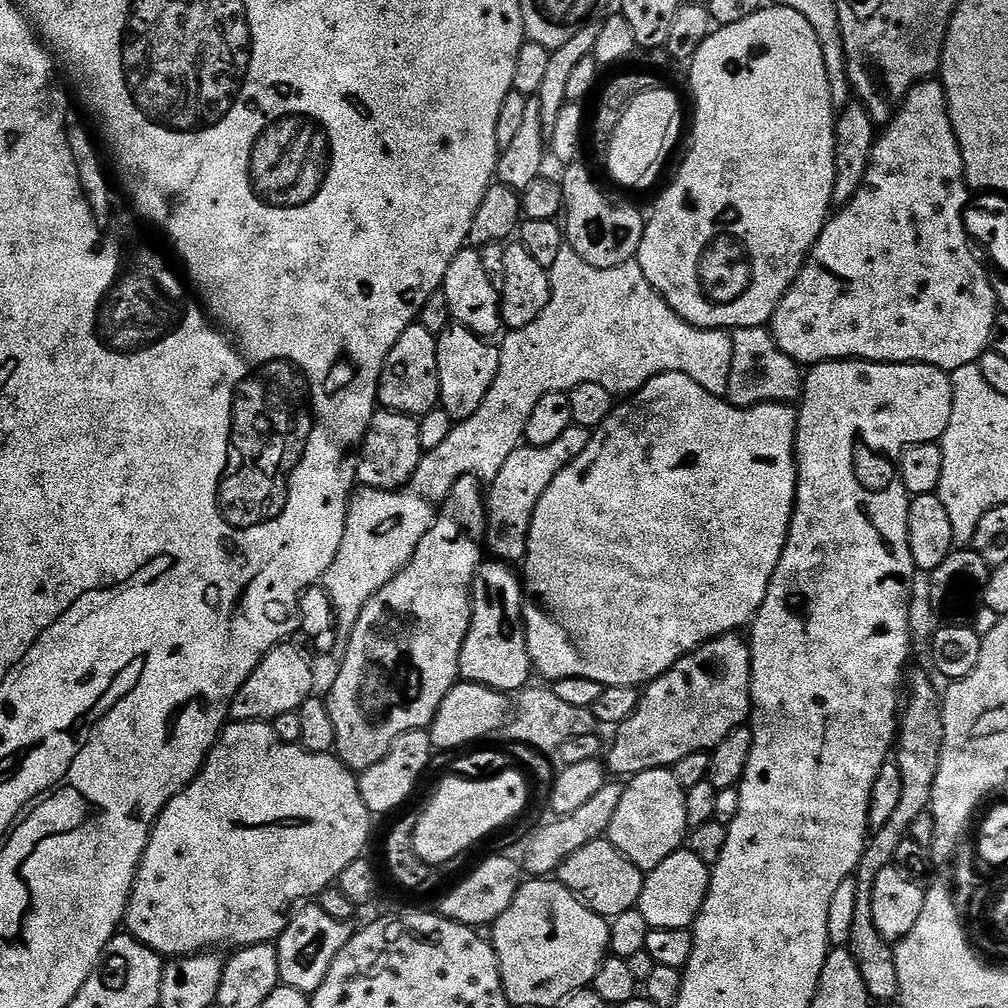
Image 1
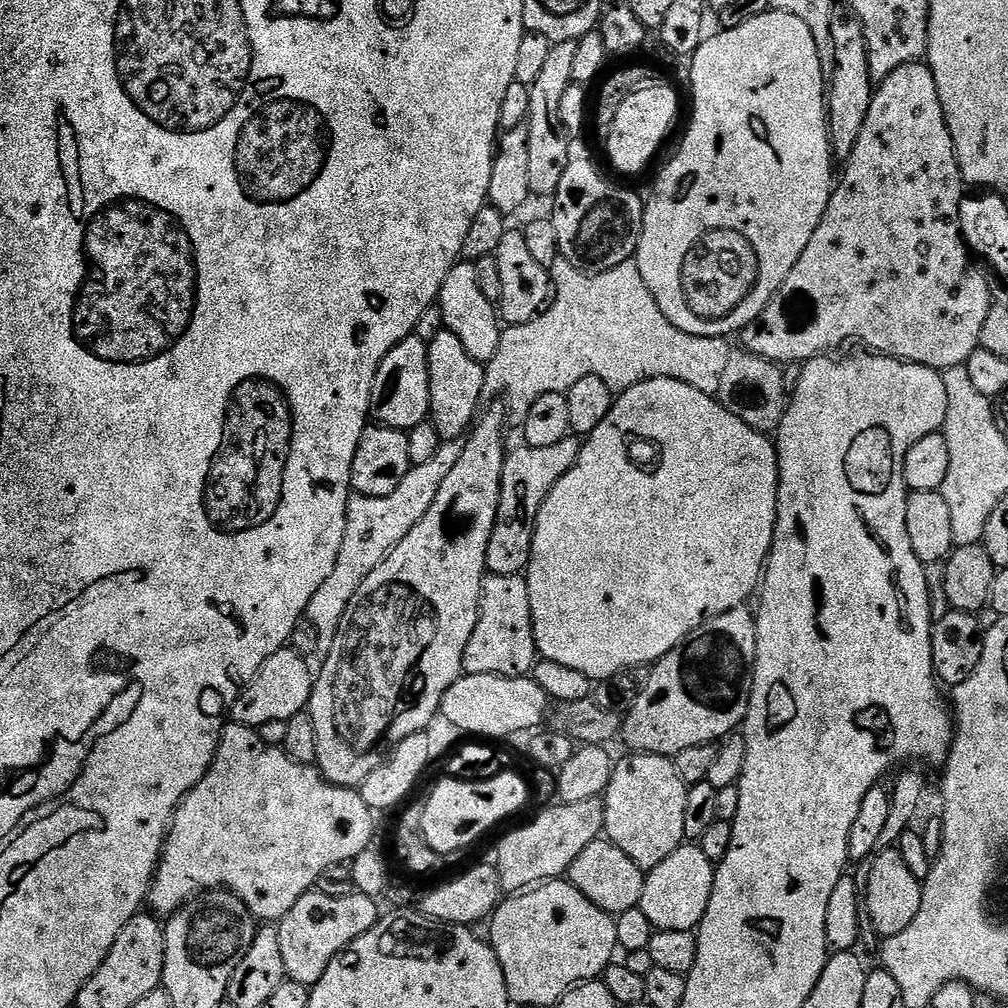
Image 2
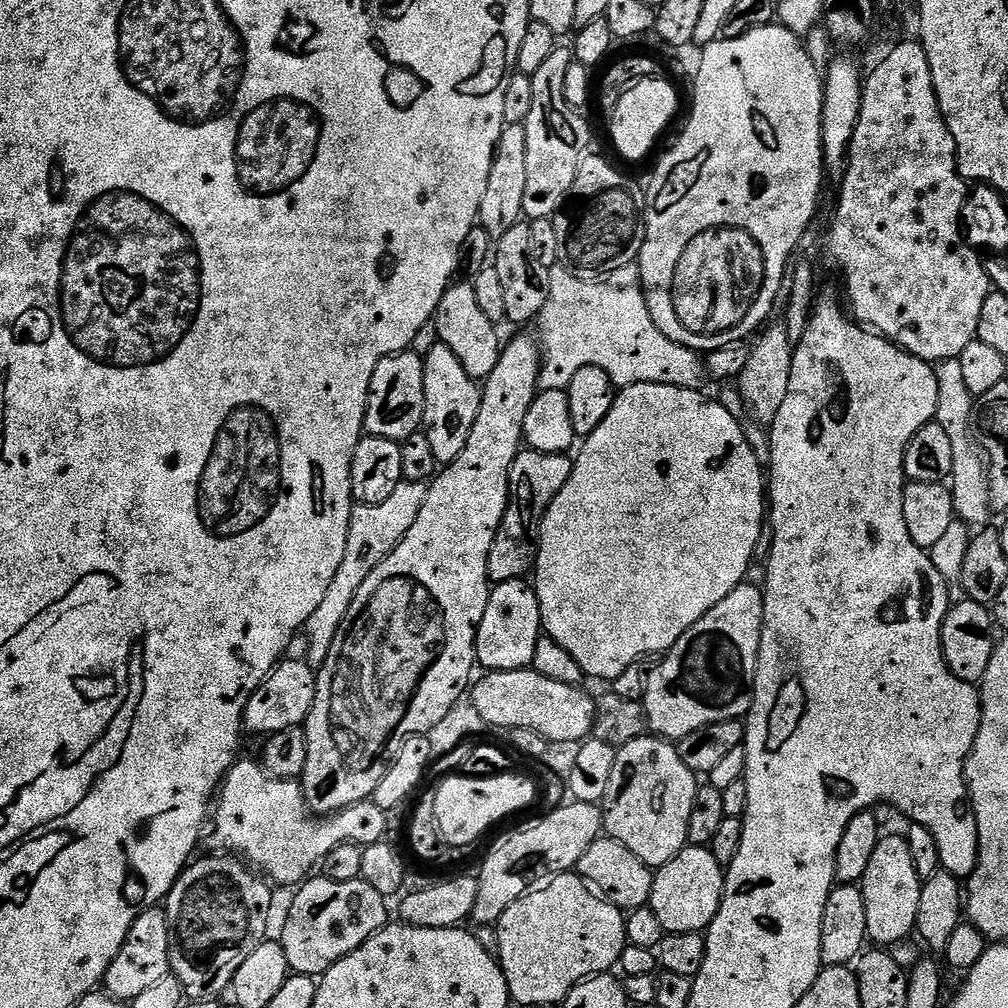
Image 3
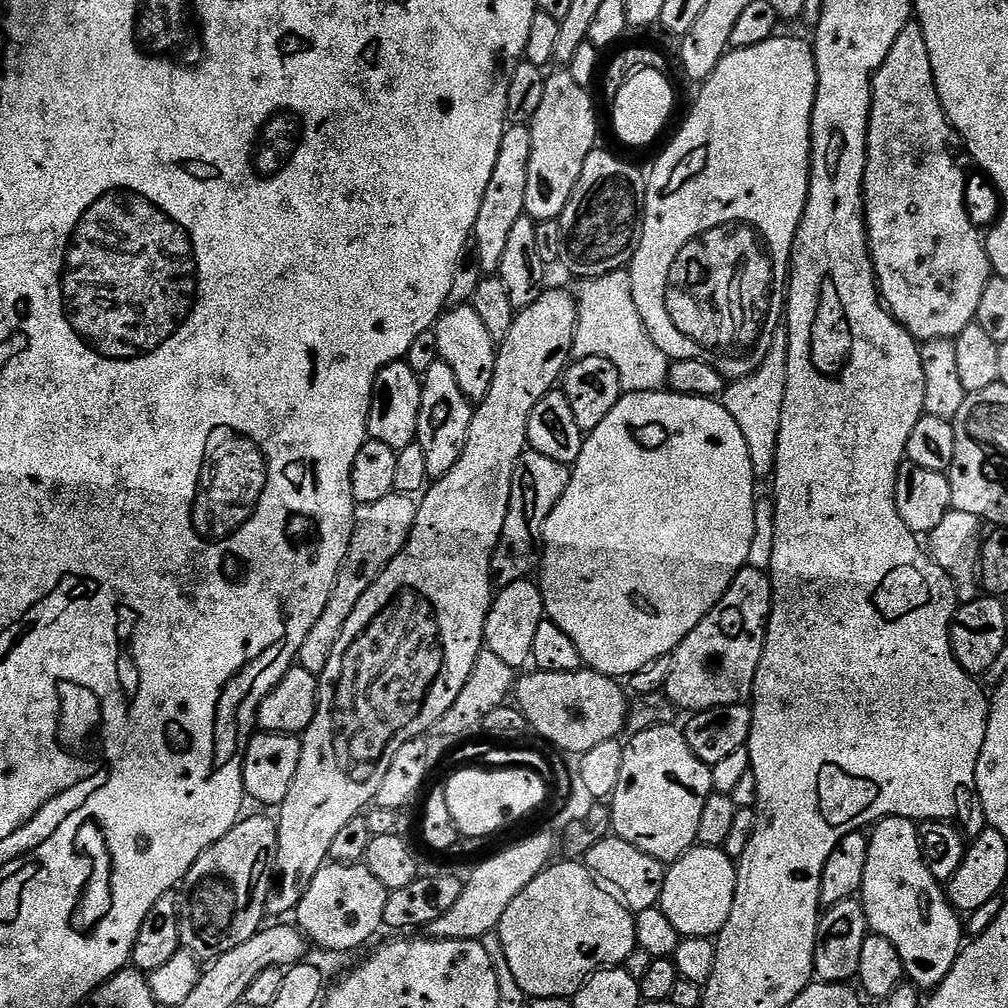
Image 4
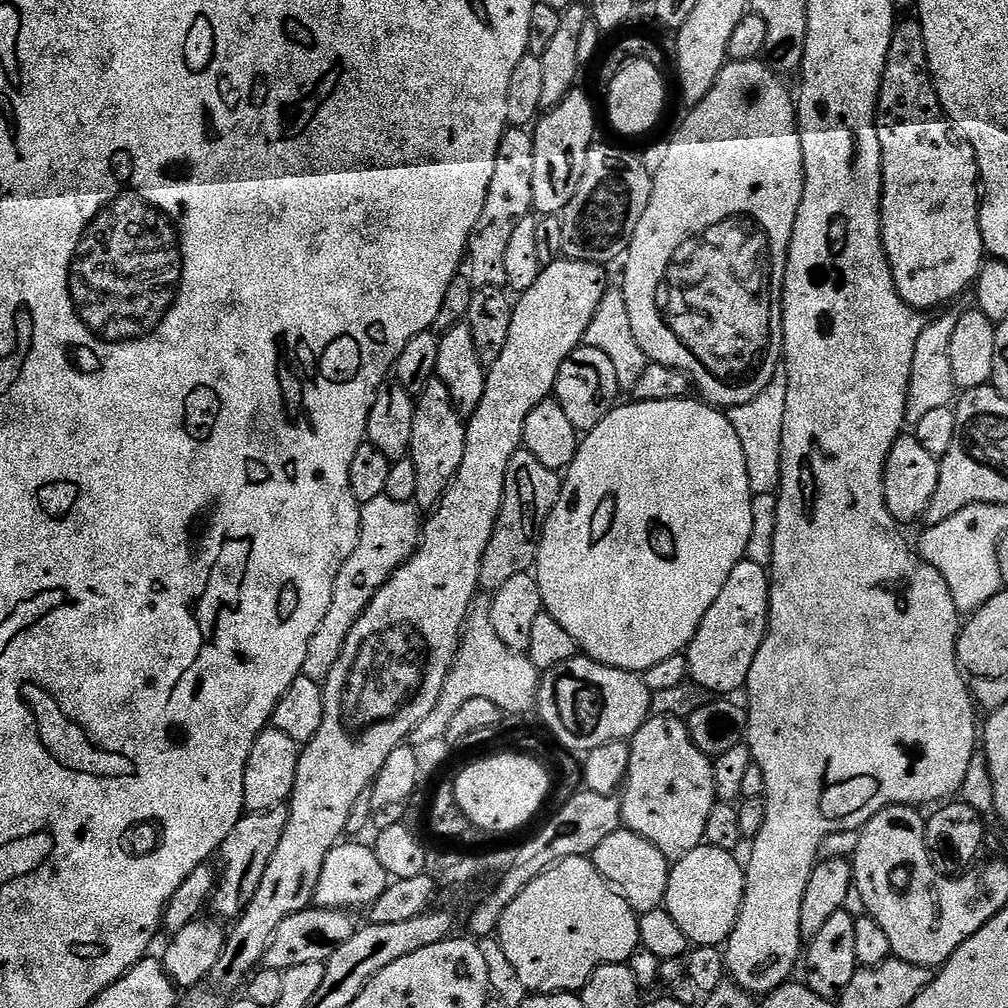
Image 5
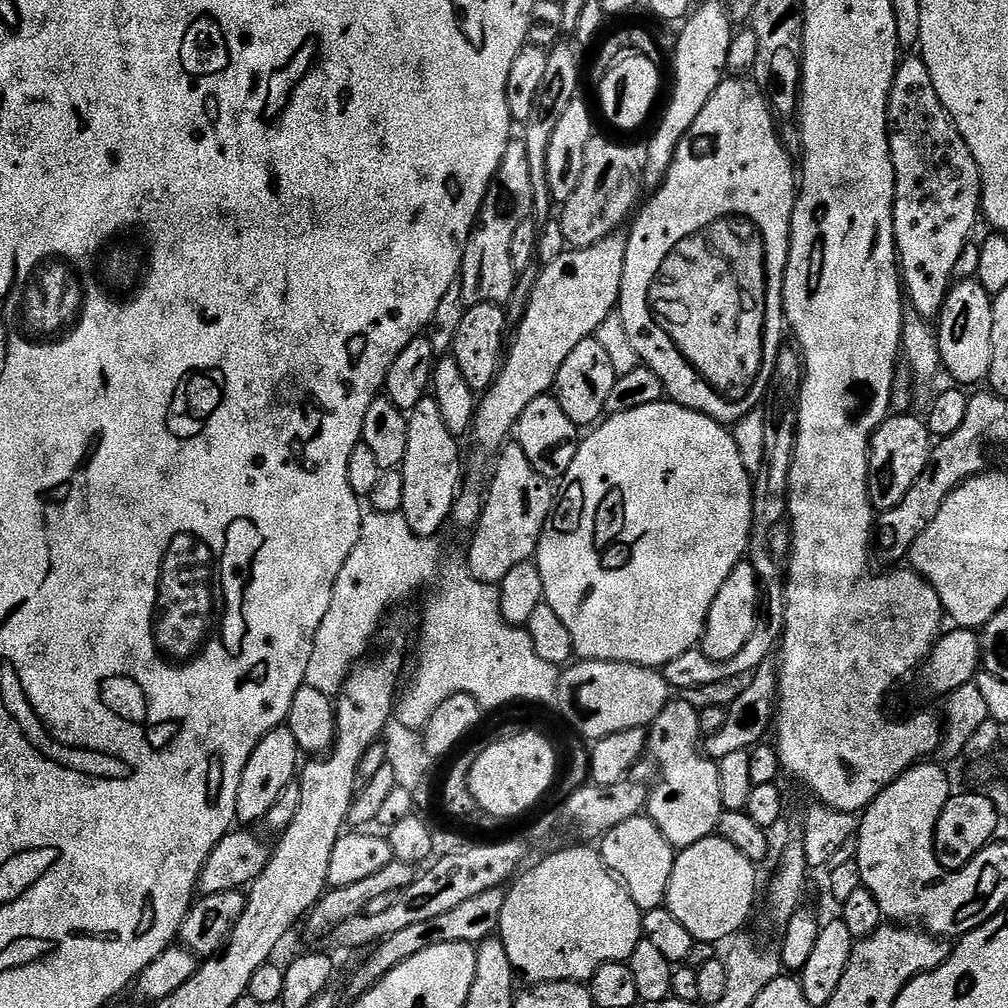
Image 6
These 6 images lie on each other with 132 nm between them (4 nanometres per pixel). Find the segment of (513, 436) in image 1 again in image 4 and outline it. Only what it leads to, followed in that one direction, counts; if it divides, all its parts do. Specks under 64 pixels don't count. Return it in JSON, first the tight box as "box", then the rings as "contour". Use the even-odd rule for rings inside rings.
{"box":[298,270,669,677],"contour":[[[621,270],[584,278],[574,288],[576,298],[576,333],[572,343],[572,356],[575,359],[582,358],[606,358],[614,362],[614,366],[620,375],[620,386],[624,392],[658,392],[665,387],[668,380],[669,359],[658,346],[648,337],[646,326],[638,314],[638,306],[634,306],[634,290],[632,289],[631,271]],[[393,494],[381,498],[379,502],[361,504],[356,510],[356,524],[352,527],[352,537],[346,558],[336,575],[334,590],[330,594],[330,602],[326,602],[326,610],[322,610],[318,622],[310,626],[310,634],[306,634],[306,642],[302,642],[302,650],[298,657],[299,667],[310,670],[310,674],[320,677],[326,670],[326,662],[330,662],[330,654],[334,654],[334,642],[338,642],[338,634],[342,634],[342,626],[346,626],[346,618],[350,618],[354,606],[358,606],[358,598],[370,590],[370,586],[386,570],[390,561],[406,546],[412,528],[416,524],[418,504],[413,497]]]}

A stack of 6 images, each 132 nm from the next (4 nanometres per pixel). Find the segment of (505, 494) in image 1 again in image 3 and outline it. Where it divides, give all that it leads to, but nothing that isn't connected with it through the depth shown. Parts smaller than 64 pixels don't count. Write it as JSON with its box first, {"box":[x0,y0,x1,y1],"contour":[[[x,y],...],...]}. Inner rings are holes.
{"box":[488,450,573,585],"contour":[[[522,450],[516,455],[516,461],[508,472],[506,514],[494,538],[494,546],[490,546],[488,578],[493,585],[523,580],[535,569],[536,555],[540,549],[540,523],[562,486],[566,486],[573,463],[573,457],[568,454]]]}

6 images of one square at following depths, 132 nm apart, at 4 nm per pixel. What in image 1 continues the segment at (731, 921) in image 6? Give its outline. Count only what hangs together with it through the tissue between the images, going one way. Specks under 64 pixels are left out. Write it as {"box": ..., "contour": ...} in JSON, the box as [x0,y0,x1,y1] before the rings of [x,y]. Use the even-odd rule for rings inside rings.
{"box":[638,850,709,930],"contour":[[[681,850],[670,854],[653,872],[644,877],[638,905],[642,918],[652,930],[688,930],[695,925],[708,893],[709,865],[703,864],[694,853]]]}

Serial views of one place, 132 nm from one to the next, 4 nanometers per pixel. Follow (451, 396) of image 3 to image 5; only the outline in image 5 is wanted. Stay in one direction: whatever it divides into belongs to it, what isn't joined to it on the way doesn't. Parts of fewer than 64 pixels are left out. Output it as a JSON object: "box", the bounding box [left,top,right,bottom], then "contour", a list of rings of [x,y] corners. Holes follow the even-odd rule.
{"box":[410,378,466,510],"contour":[[[433,378],[415,397],[414,434],[410,459],[414,462],[414,471],[418,474],[415,505],[420,510],[431,510],[439,504],[448,488],[448,482],[456,476],[458,466],[462,466],[462,454],[466,454],[465,417],[456,413],[450,390],[441,380]]]}

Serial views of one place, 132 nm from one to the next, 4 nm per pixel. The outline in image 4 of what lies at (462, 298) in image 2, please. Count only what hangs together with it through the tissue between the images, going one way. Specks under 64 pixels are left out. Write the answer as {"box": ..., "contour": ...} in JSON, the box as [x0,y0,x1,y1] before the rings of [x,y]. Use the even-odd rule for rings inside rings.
{"box":[434,306,498,405],"contour":[[[471,306],[448,308],[436,321],[434,331],[438,338],[439,360],[450,366],[458,381],[458,390],[462,390],[464,397],[471,400],[473,405],[481,404],[486,394],[490,394],[490,382],[494,382],[498,341],[490,338],[490,330],[486,330],[482,318],[478,318]]]}

